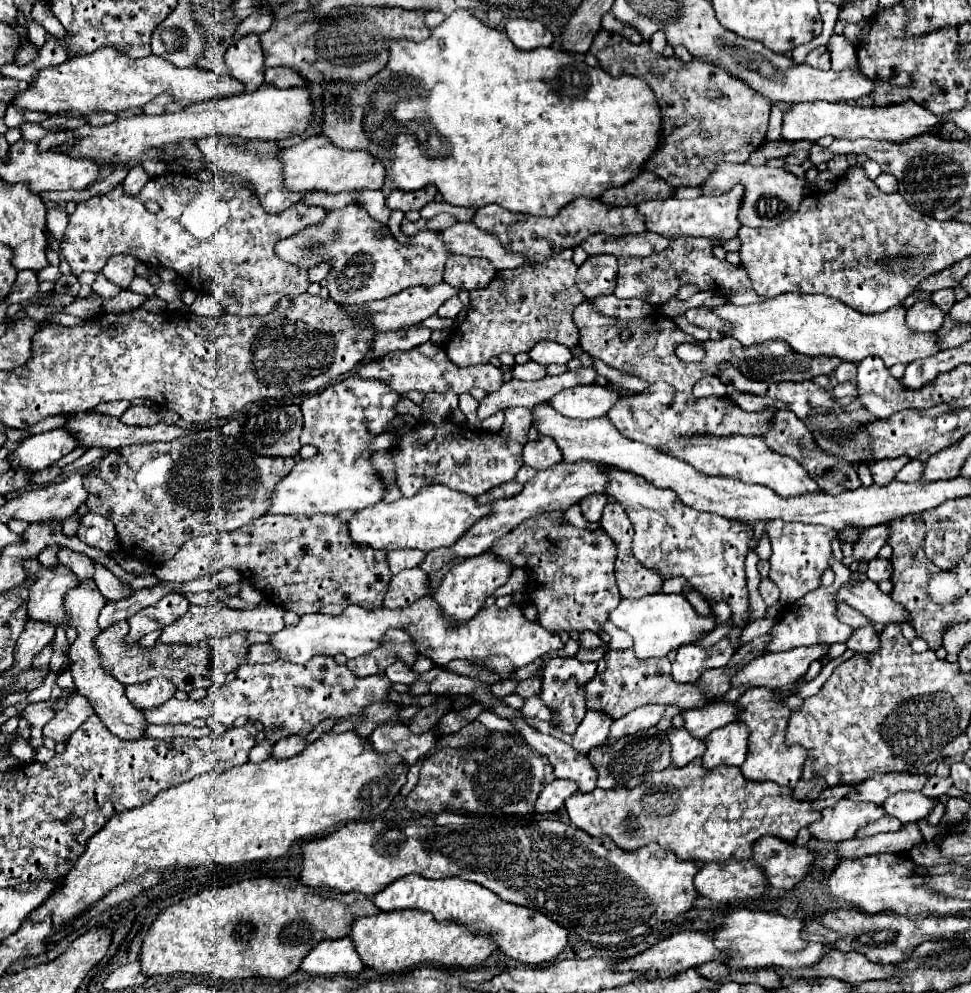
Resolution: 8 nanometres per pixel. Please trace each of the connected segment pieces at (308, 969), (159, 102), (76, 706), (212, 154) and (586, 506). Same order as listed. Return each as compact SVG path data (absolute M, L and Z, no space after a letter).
M321 940L301 962L301 970L309 976L343 976L363 970L363 962L349 940Z
M159 94L157 98L153 98L151 102L147 102L143 106L143 112L147 112L147 114L163 114L165 112L165 106L169 102L173 102L173 98L169 94Z
M73 694L69 700L69 706L53 716L51 722L43 726L43 736L53 738L55 742L69 742L69 736L89 718L95 710L89 706L89 700L81 694Z
M205 138L203 142L197 142L197 148L217 164L225 172L237 172L245 180L251 180L257 196L267 212L281 212L287 210L291 204L299 202L303 194L289 194L281 186L281 164L273 158L273 154L279 150L275 142L263 142L263 140L247 140L247 138Z
M591 494L589 498L583 498L579 506L581 506L583 516L585 516L589 522L599 522L605 504L607 504L605 494Z

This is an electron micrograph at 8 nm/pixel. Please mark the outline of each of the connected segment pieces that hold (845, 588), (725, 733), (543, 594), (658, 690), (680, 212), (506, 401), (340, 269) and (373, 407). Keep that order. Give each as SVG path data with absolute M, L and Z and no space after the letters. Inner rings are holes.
M865 580L857 584L843 584L835 594L835 604L849 604L861 614L865 614L873 624L899 624L907 622L909 616L901 606L897 606L891 596L883 594L875 582Z
M731 722L723 728L713 730L705 738L705 754L703 754L703 768L713 770L721 764L727 766L741 766L747 754L747 736L749 730L743 722Z
M559 510L545 512L541 516L521 522L509 534L493 542L489 550L497 554L499 558L505 558L513 568L523 568L529 577L533 578L525 594L537 606L537 622L555 634L563 630L565 632L577 630L579 634L585 630L591 630L595 634L601 634L603 624L609 616L609 610L613 610L613 606L617 606L617 602L621 600L621 594L615 584L615 572L613 572L617 548L611 542L611 538L607 538L607 534L601 528L581 530L581 528L571 526L569 522L563 520L563 512Z
M607 650L605 652L607 668L595 674L585 684L585 702L587 710L601 712L611 720L623 718L627 712L645 706L645 704L663 704L663 706L677 706L681 710L699 708L705 702L701 692L695 684L677 684L671 678L671 662L667 658L649 658L645 662L637 660L631 650Z
M741 186L721 194L721 196L699 196L695 200L677 200L677 198L665 198L665 200L647 200L637 204L637 212L643 214L645 226L651 232L657 232L665 238L681 238L681 236L721 236L725 240L737 236L739 220L737 210L741 204Z
M579 368L575 372L565 372L559 376L545 376L535 382L525 382L511 378L499 390L487 394L477 408L477 418L485 420L499 410L507 410L509 406L535 406L549 400L557 390L579 386L579 384L595 384L597 372L593 368Z
M349 204L341 210L331 210L321 222L303 228L301 232L283 238L275 244L275 254L295 266L317 266L323 262L331 264L325 286L331 300L337 304L361 304L369 300L389 298L411 286L433 286L443 280L443 266L449 256L439 234L421 232L405 248L383 234L383 226L375 222L361 206ZM315 240L323 248L317 258L309 258L305 242Z
M357 376L345 378L305 398L301 402L303 430L300 442L317 447L319 454L309 460L299 460L293 470L275 484L267 514L335 514L341 510L361 510L379 502L385 486L367 460L371 456L367 444L395 418L395 404L399 400L401 398L397 398L397 394L393 394L383 382Z

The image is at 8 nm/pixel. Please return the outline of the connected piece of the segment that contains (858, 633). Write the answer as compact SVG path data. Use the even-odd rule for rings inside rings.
M869 624L869 626L863 626L863 628L855 630L853 636L845 644L847 644L847 648L851 648L853 652L859 652L859 654L873 652L879 646L879 636L875 634L873 624Z

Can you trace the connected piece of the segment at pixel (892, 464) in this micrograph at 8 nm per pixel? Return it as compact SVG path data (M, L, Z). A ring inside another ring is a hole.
M905 456L885 458L885 460L877 460L877 462L869 464L869 470L871 470L871 474L873 474L875 484L885 486L885 484L889 484L889 482L895 478L895 474L897 474L907 462L909 462L909 458L905 458Z

